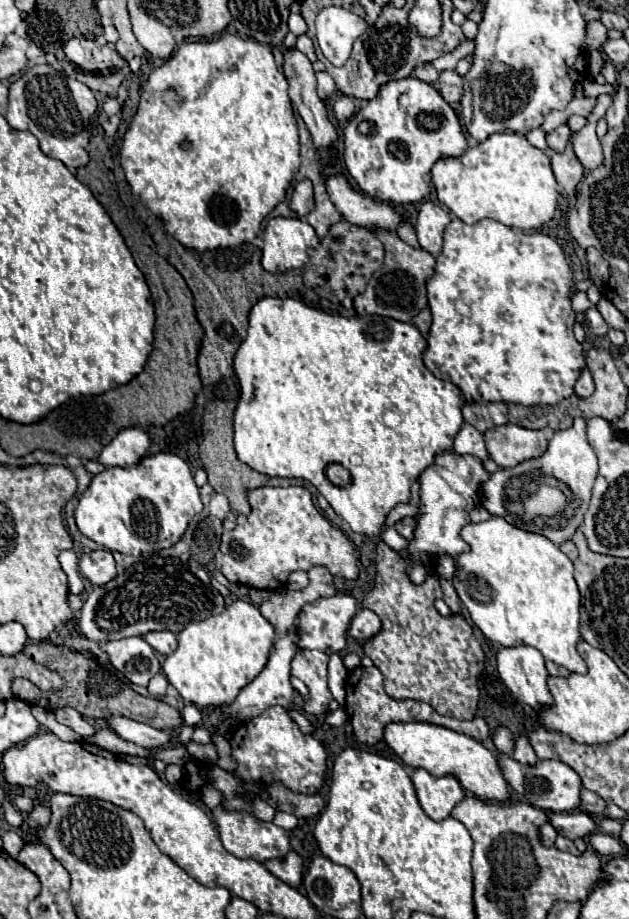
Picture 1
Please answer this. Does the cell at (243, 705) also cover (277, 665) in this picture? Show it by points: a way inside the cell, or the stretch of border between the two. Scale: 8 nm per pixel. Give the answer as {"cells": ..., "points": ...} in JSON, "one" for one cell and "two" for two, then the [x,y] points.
{"cells":"one","points":[[253,693]]}

